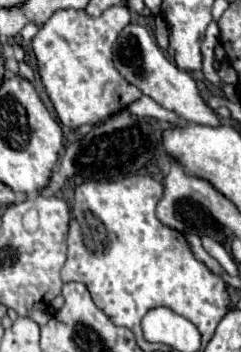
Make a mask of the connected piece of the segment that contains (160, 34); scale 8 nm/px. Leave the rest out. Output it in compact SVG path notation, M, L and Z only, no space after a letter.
M162 16L156 18L156 32L154 34L156 34L156 40L158 40L160 48L166 50L168 48L168 24L166 24L166 20Z

